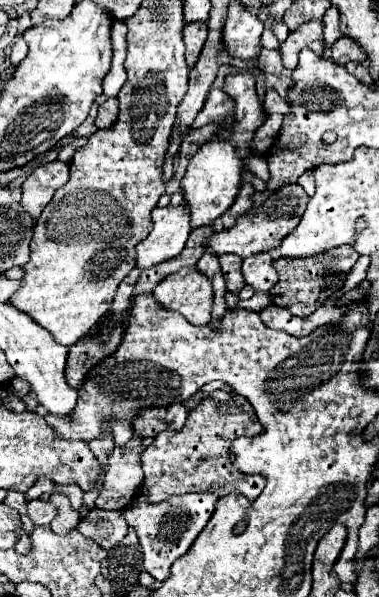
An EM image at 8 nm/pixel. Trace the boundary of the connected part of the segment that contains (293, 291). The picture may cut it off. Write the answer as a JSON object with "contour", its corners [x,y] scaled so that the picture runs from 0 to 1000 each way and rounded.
{"contour":[[[892,412],[855,425],[823,429],[823,432],[734,432],[723,436],[723,449],[739,462],[734,476],[712,489],[718,509],[755,516],[776,529],[818,529],[834,516],[844,516],[865,496],[892,486],[908,476],[908,466],[897,459],[923,456],[923,449],[939,442],[950,425],[929,412]]]}

